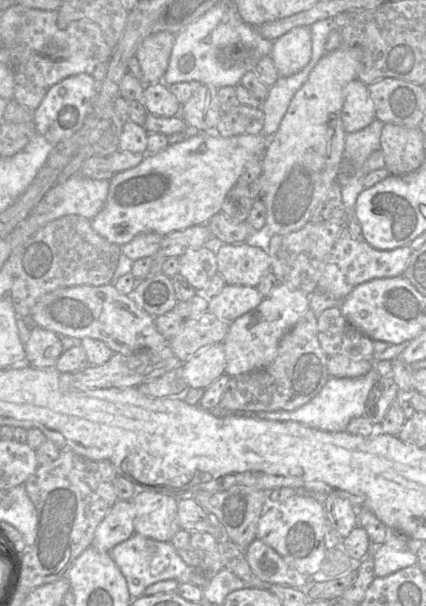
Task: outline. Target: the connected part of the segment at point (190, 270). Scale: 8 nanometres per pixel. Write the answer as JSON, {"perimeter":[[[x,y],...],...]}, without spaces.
{"perimeter":[[[197,247],[189,249],[181,257],[180,274],[196,289],[208,287],[212,277],[218,273],[217,258],[214,247]]]}

